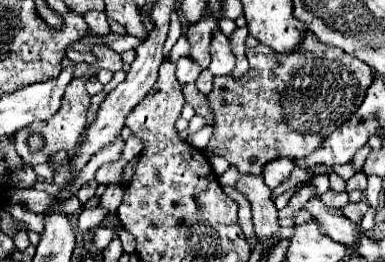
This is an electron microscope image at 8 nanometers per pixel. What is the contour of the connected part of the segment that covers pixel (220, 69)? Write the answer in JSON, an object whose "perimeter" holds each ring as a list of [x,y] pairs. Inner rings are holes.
{"perimeter":[[[217,29],[215,35],[213,35],[213,41],[211,41],[211,65],[209,65],[209,71],[213,75],[229,75],[233,71],[235,63],[237,63],[237,59],[233,57],[229,37],[225,37]]]}

